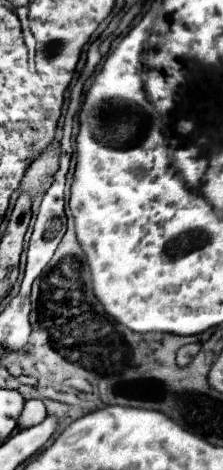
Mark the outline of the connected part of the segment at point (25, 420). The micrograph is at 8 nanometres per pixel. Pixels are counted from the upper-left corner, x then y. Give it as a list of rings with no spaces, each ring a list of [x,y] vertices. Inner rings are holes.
[[[28,400],[24,404],[24,410],[20,414],[20,420],[18,420],[18,428],[24,430],[28,426],[36,426],[40,424],[42,420],[46,418],[46,406],[42,400]]]

